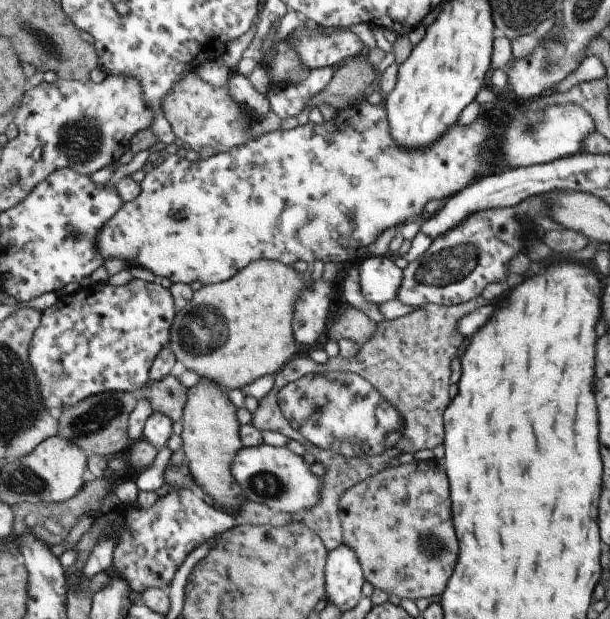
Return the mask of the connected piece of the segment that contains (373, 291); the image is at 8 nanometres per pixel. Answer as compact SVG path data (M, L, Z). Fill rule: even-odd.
M368 255L359 263L359 289L364 299L381 304L395 299L401 287L402 270L385 256Z

